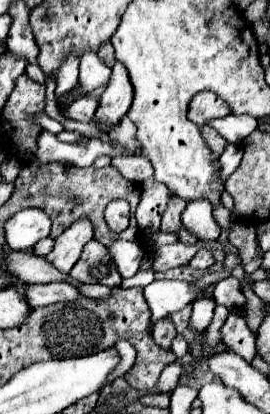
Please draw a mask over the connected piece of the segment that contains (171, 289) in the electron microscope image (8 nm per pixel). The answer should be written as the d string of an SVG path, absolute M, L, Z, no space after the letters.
M222 269L222 271L214 271L214 273L204 273L204 277L200 277L196 283L156 279L150 285L146 285L142 289L142 293L152 311L150 331L153 331L153 325L158 319L162 319L174 311L180 311L184 305L192 303L198 297L198 293L202 293L202 289L216 285L220 279L224 279L228 275L230 275L230 271Z

